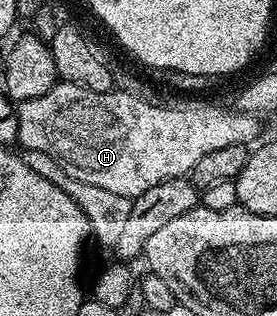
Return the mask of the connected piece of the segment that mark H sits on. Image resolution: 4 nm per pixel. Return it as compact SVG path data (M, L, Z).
M60 80L49 91L45 91L45 95L37 95L37 99L18 102L16 138L23 149L45 151L45 155L53 155L55 164L65 171L65 175L69 175L73 179L81 179L81 183L93 183L93 187L101 187L105 191L114 191L117 195L125 195L134 199L140 197L145 191L149 191L149 187L157 187L157 183L161 183L165 179L187 177L197 163L197 159L201 159L201 155L209 155L209 151L217 151L217 147L229 147L230 145L250 146L252 144L251 140L259 133L260 118L256 114L245 113L235 107L226 109L223 105L214 105L211 101L203 100L207 99L187 99L184 100L187 101L184 105L163 105L164 103L137 99L137 95L129 95L118 91L110 93L89 91L85 87L77 87L73 83Z

